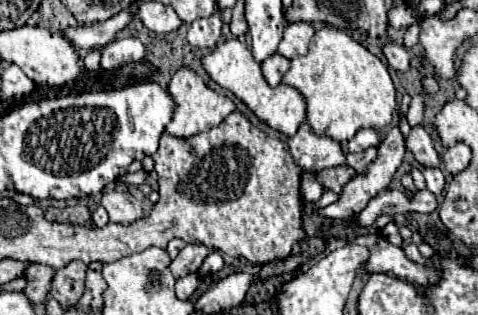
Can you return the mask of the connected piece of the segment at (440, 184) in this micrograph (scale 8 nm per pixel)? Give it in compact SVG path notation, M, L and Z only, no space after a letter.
M424 168L422 174L426 178L426 188L434 196L440 196L442 190L444 190L444 174L442 174L442 170L440 168Z

